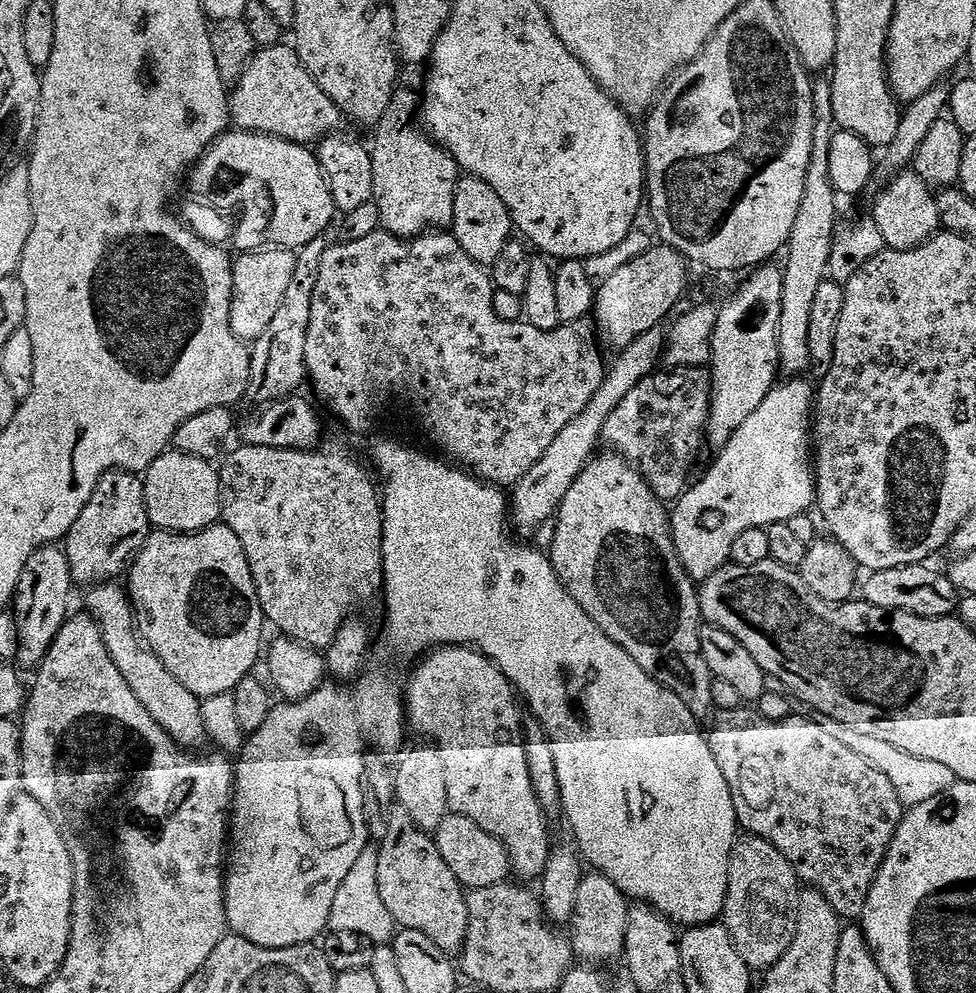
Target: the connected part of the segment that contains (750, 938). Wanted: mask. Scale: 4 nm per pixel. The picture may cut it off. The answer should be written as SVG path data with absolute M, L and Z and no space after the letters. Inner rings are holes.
M745 835L743 838L737 839L736 844L732 847L732 861L728 867L728 893L724 899L722 923L724 927L727 928L730 938L734 942L734 946L738 950L738 954L742 954L742 958L748 963L749 968L753 970L767 970L773 968L782 958L782 954L786 954L786 950L790 950L790 942L794 942L794 930L798 922L798 902L800 901L801 891L802 882L796 876L794 866L775 848L775 846L757 836Z

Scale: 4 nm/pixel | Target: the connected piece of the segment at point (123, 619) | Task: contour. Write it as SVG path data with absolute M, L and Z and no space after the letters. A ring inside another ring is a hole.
M116 582L95 585L89 591L92 593L88 596L89 609L87 608L100 627L100 634L113 666L134 694L134 698L138 698L146 714L150 714L150 718L154 718L154 722L158 722L158 726L162 726L162 730L170 734L172 740L185 750L203 749L200 747L209 743L210 737L202 718L201 701L193 692L186 690L186 686L182 686L182 682L178 682L178 678L174 678L174 674L166 670L164 663L138 639L138 624L132 615L127 591L118 585Z

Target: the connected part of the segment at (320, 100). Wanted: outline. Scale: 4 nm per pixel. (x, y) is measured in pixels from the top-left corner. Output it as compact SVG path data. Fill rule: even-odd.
M281 42L259 49L244 67L243 74L230 92L230 120L237 129L245 132L259 132L262 136L276 136L279 140L289 140L292 144L312 146L321 139L320 128L334 127L342 120L342 113L314 82L312 75L304 69L295 47L288 45L287 48L286 44Z

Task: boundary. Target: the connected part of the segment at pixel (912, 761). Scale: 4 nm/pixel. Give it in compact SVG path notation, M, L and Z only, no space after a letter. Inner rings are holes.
M820 716L818 722L822 730L826 730L837 742L842 742L842 746L847 746L849 750L854 750L858 758L866 758L870 766L874 766L886 778L890 778L890 783L894 786L894 791L898 793L898 798L903 802L905 809L918 806L922 802L930 802L930 798L938 798L946 790L950 790L952 784L957 783L954 770L942 766L942 762L929 762L926 758L914 758L914 754L906 754L906 750L897 750L886 742L878 738L869 738L866 734L858 734L850 730L848 726L842 726L842 722L834 722L834 718Z

